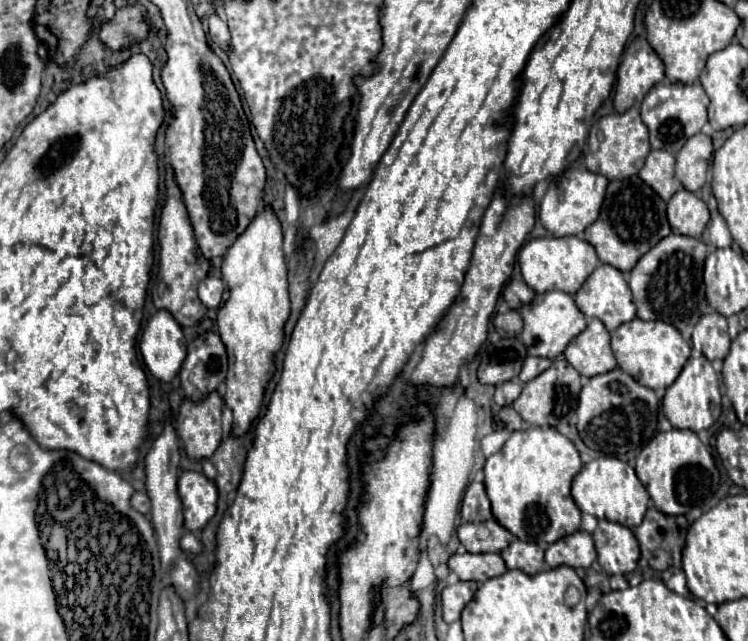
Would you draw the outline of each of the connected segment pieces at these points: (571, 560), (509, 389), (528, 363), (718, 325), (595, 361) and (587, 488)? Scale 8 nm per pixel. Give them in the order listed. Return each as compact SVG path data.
M581 529L575 531L573 535L567 535L567 537L555 541L545 551L545 563L549 567L567 565L573 569L577 569L577 567L589 569L595 559L597 559L597 553L595 553L593 539L589 533L585 533Z
M507 381L507 383L501 383L497 385L497 391L495 391L495 403L499 407L505 407L505 405L511 405L519 393L521 393L523 385L519 381Z
M527 357L525 363L523 363L523 369L521 369L521 373L519 373L521 383L527 383L527 381L535 379L535 377L541 375L547 367L551 367L551 361L549 361L549 359L543 359L543 357Z
M721 313L703 315L693 329L693 339L701 343L703 355L709 361L725 359L731 345L731 339L727 333L727 319Z
M589 319L587 329L567 345L565 359L583 377L615 369L615 357L609 347L609 331L605 325L599 319Z
M599 457L577 473L573 479L571 495L583 513L595 515L597 519L607 519L621 523L625 527L637 527L649 507L649 495L635 475L635 469L615 457Z

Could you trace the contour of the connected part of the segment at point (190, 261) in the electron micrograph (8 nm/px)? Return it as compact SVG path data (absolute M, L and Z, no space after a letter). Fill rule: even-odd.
M167 167L165 183L167 183L167 201L161 211L161 223L159 223L159 245L161 245L159 273L155 277L151 299L157 309L171 311L171 315L181 327L191 327L191 325L197 325L207 313L207 307L203 307L203 303L197 297L197 285L209 275L209 261L201 255L197 247L193 227L189 223L185 205L181 203L181 191L173 181L171 167Z

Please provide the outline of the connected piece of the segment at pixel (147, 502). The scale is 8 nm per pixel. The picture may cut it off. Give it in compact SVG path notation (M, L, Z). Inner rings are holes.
M145 491L133 493L131 505L133 505L135 511L139 511L139 513L143 513L143 515L147 515L147 513L151 511L151 499L147 499L147 493L145 493Z

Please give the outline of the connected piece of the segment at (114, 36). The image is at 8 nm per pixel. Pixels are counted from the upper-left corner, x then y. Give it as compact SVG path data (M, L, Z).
M129 5L117 11L115 19L101 25L99 39L113 51L147 37L149 25L145 21L145 9L141 5Z

